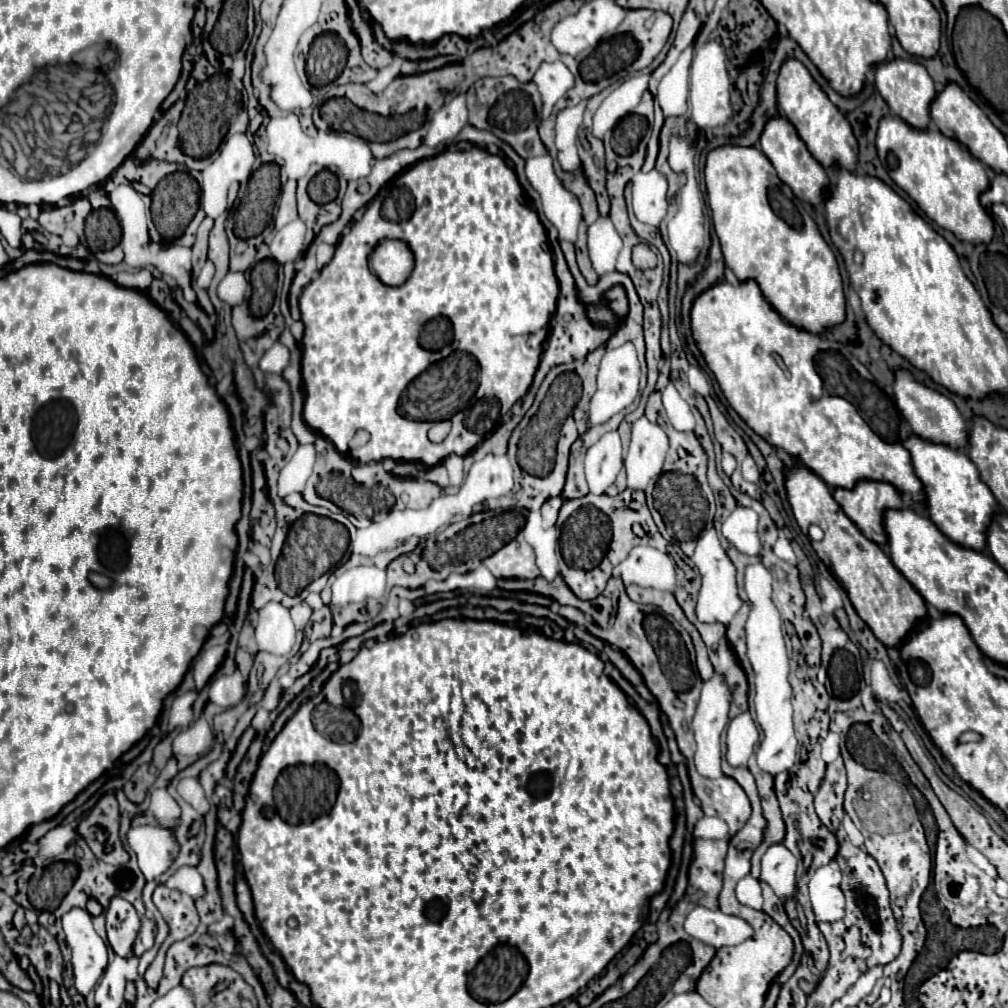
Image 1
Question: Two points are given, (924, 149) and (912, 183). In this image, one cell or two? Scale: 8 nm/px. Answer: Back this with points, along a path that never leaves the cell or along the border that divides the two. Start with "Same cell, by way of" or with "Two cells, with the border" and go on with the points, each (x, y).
Same cell, by way of (913, 166)

